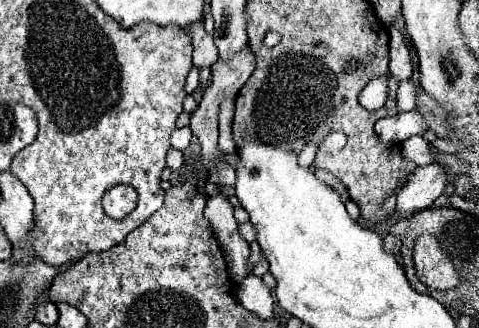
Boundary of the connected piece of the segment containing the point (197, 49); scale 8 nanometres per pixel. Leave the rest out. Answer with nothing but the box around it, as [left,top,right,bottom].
[187,20,217,68]

